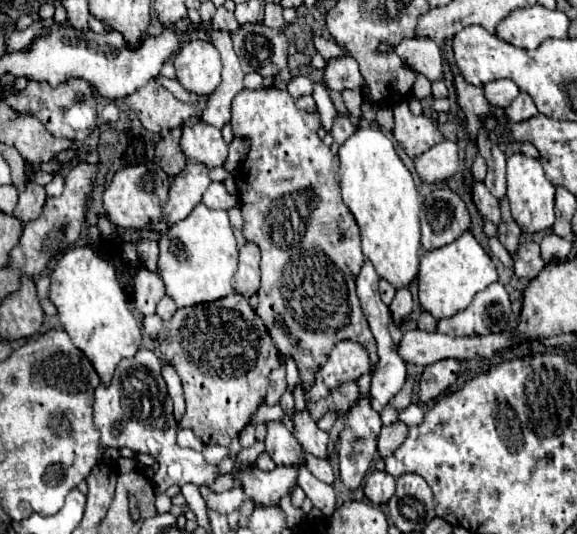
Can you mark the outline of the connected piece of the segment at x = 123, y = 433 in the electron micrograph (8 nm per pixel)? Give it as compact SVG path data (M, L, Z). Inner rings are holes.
M141 347L133 357L123 359L115 369L115 379L109 385L99 385L95 389L93 421L101 433L103 447L129 447L135 453L151 453L159 461L159 469L153 477L157 493L165 493L165 489L171 485L211 485L211 481L215 481L215 465L209 465L201 453L181 449L177 445L173 401L161 377L161 357L153 349Z

